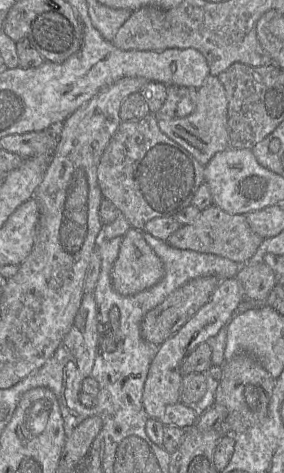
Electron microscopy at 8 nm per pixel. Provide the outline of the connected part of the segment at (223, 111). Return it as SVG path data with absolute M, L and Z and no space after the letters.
M208 75L197 90L195 110L183 118L158 119L159 129L174 142L187 150L201 165L205 166L219 152L229 148L227 126L228 102L225 89L218 77Z

